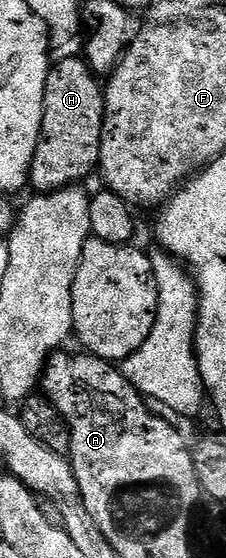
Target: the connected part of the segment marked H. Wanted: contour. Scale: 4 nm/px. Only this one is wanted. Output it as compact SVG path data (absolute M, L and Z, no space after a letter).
M84 57L65 58L62 62L52 63L47 76L45 89L45 111L41 125L41 139L35 152L35 160L31 164L29 186L37 194L52 194L54 190L63 190L67 186L84 183L89 173L96 171L101 165L101 137L105 127L105 91L98 75Z

